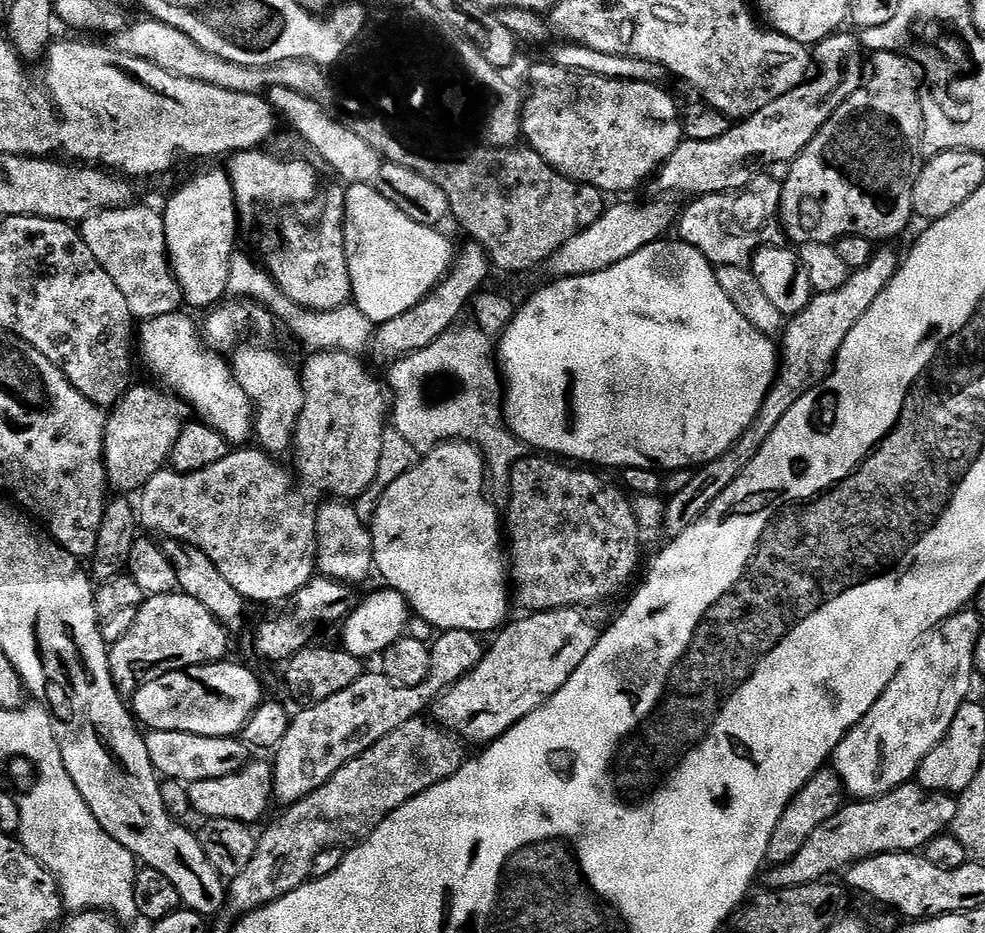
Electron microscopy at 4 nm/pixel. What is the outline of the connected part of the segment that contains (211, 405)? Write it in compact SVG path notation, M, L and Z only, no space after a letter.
M183 311L171 312L143 321L138 328L139 355L140 352L144 355L145 366L161 380L159 383L187 407L189 404L203 423L209 424L228 439L229 445L247 445L254 436L254 413L250 398L232 377L229 361L222 360L219 351L208 347L202 339L197 321L195 324L184 315Z

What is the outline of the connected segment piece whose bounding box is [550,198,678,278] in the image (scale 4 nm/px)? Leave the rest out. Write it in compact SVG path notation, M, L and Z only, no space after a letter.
M660 198L664 200L648 200L645 204L616 204L605 207L603 214L596 219L591 226L583 228L581 232L575 232L566 243L554 253L550 261L553 277L563 278L566 276L585 276L587 272L601 272L610 266L614 266L618 262L622 262L626 258L630 258L630 254L634 254L638 250L642 250L646 246L650 246L655 240L667 237L668 232L673 231L674 225L678 220L678 208L671 204L671 199Z

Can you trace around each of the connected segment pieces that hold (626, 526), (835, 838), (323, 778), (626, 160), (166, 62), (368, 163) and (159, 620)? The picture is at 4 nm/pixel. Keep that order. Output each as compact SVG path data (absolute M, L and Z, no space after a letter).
M540 454L525 455L511 466L507 485L506 548L510 553L510 584L514 589L514 600L524 607L525 613L600 604L631 582L640 564L642 531L625 489L607 484L596 472L599 471L569 466Z
M919 782L899 784L894 790L884 792L881 796L874 796L871 800L856 800L845 803L826 822L822 822L806 838L806 842L790 860L775 865L776 869L768 876L769 889L793 888L803 884L813 884L816 880L831 877L831 872L847 869L849 865L867 856L878 855L882 852L915 852L928 845L935 836L947 833L951 829L956 817L956 805L958 803L955 795L944 790L933 790L925 788Z
M447 630L444 636L444 668L433 663L426 683L396 684L383 674L359 676L346 690L301 707L301 712L291 717L281 744L274 749L276 760L272 766L272 795L275 803L283 806L296 804L314 790L321 788L348 760L361 756L382 738L408 720L419 717L424 707L431 705L440 693L461 680L483 658L486 644L475 632Z
M553 62L540 64L532 72L532 93L528 92L523 101L523 139L527 147L550 162L554 170L577 184L589 184L605 194L628 192L638 187L651 172L653 175L685 139L680 126L681 109L678 104L676 108L671 94L661 88L641 81L615 80L577 69L564 69Z
M143 19L137 24L129 23L127 27L115 34L114 47L122 54L130 54L142 58L146 62L154 62L158 66L162 66L162 70L175 76L201 80L207 84L222 86L226 90L255 93L261 91L260 87L263 86L264 76L266 76L265 69L247 68L241 64L226 62L222 58L202 50L202 46L198 46L193 40L186 38L186 34L182 34L182 30L178 30L174 26L166 26L166 22L161 20Z
M279 86L271 89L272 93L267 93L266 99L281 117L284 116L292 123L292 128L345 180L345 185L364 183L375 185L378 170L382 163L382 157L373 146L367 145L362 138L354 134L346 125L342 124L335 116L323 112L319 108L317 101L311 96L303 96L301 92L295 92L289 88Z
M179 590L161 596L150 596L136 609L134 624L126 630L126 634L122 634L122 638L118 638L118 642L114 642L109 647L108 661L112 677L116 687L124 690L127 689L127 684L132 686L137 683L136 671L139 668L152 668L155 664L164 664L160 666L218 664L227 657L224 655L228 652L228 639L230 639L228 629L216 621L214 614L206 610L206 606L198 602L198 598L190 598L185 592Z

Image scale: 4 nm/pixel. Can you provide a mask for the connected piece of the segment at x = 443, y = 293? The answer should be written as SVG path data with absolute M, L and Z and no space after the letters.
M468 242L461 252L459 249L455 253L447 275L420 304L406 310L404 314L399 314L392 321L381 323L375 329L370 345L371 354L380 360L386 360L385 362L392 362L410 352L430 346L443 332L461 319L460 311L463 308L465 311L476 292L485 285L483 282L488 276L488 268L490 269L490 261L488 255L484 253L484 247L475 242Z

